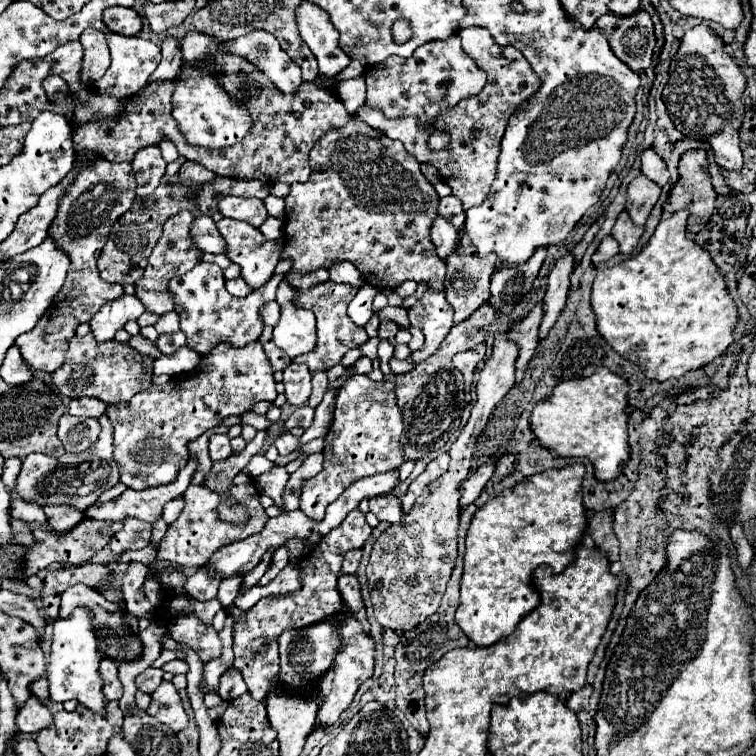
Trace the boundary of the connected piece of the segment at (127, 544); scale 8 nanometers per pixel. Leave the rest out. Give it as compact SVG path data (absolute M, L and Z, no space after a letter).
M123 519L123 529L113 535L115 541L111 541L111 547L117 553L129 549L143 549L149 545L151 533L151 523L139 519Z

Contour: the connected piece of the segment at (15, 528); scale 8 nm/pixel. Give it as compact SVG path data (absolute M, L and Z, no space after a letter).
M11 519L11 535L13 535L13 541L21 543L21 545L31 545L33 541L33 535L31 535L31 529L27 523L23 521L17 521L17 519Z

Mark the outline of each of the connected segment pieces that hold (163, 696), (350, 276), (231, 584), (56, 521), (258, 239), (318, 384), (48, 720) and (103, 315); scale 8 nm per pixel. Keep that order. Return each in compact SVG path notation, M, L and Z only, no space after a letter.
M163 681L157 691L151 693L151 705L147 709L149 715L157 717L161 723L165 723L171 731L181 731L183 727L187 727L187 713L183 709L181 697L177 693L177 689L173 687L173 683Z
M341 261L335 267L329 267L329 275L331 275L331 281L347 283L347 285L353 285L353 287L361 287L365 283L363 277L359 275L359 271L355 269L355 265L345 263L345 261Z
M233 575L233 577L227 577L223 583L221 583L221 587L219 587L219 593L217 593L217 599L221 601L221 605L227 609L231 603L233 603L233 599L237 597L237 591L239 591L239 585L241 585L241 575Z
M45 507L43 511L45 511L47 519L49 519L49 525L57 533L71 531L83 519L83 513L75 511L73 507Z
M223 217L217 223L217 229L227 243L227 257L241 267L245 283L251 289L263 287L279 263L281 249L275 249L275 241L267 241L261 231L249 223L229 217Z
M321 371L321 373L313 373L313 393L311 393L307 405L309 405L311 409L315 409L315 407L323 401L323 395L325 395L327 389L329 389L327 375L325 375L323 371Z
M29 697L27 703L17 713L17 727L21 733L37 733L53 723L53 715L47 705L35 697Z
M123 295L111 303L107 303L91 321L91 333L95 335L97 343L105 343L109 339L115 337L115 333L119 329L123 329L123 325L129 319L137 319L141 313L145 311L143 303L139 303L139 299L135 295Z

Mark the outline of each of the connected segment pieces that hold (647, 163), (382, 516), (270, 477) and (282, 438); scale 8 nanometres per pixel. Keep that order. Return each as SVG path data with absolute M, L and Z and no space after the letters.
M647 149L643 151L641 155L641 171L645 177L649 177L651 181L655 181L659 187L663 187L667 181L669 181L669 171L667 171L667 165L665 161L653 151L653 149Z
M395 493L373 497L369 501L369 509L371 509L371 513L375 513L375 517L379 521L387 521L387 523L399 523L403 517L401 499Z
M273 467L271 471L255 477L255 483L261 493L269 495L275 501L275 505L281 507L281 493L283 493L287 479L289 479L289 473L285 467Z
M283 433L283 435L279 435L277 439L275 439L275 443L273 443L275 447L277 447L277 451L279 451L279 455L289 455L291 451L295 451L297 449L297 445L299 445L299 439L297 437L293 437L293 435L289 435L289 433Z

